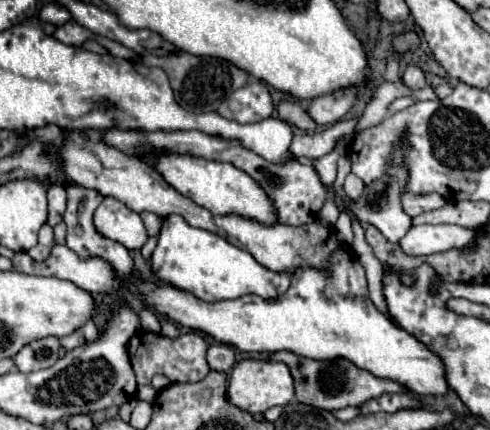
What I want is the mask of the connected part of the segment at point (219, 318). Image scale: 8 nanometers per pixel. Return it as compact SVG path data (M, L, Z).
M340 247L328 257L328 267L298 267L292 273L290 289L278 299L260 299L244 295L232 301L206 303L194 295L164 283L130 281L128 289L144 295L160 315L212 335L216 341L238 347L248 353L292 351L296 355L320 361L348 359L356 367L388 381L396 381L416 395L446 395L444 361L430 351L420 339L394 325L368 297L366 273L348 247Z

